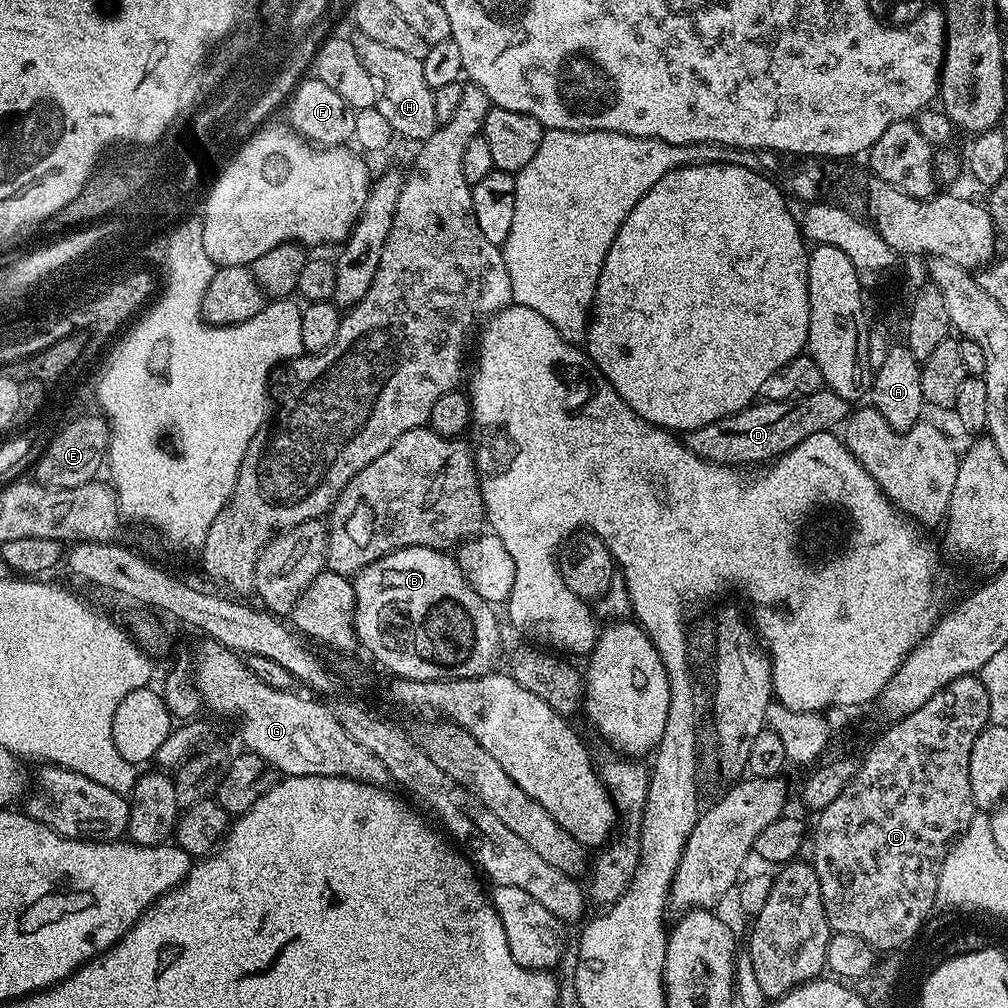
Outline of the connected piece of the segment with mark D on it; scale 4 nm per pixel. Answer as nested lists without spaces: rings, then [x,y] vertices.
[[[821,390],[809,396],[795,396],[789,400],[761,399],[726,418],[718,418],[718,422],[698,426],[693,432],[687,433],[686,443],[690,451],[698,454],[702,460],[715,464],[763,465],[789,452],[798,446],[798,442],[810,438],[810,434],[833,431],[843,425],[849,415],[849,401],[831,390]]]

